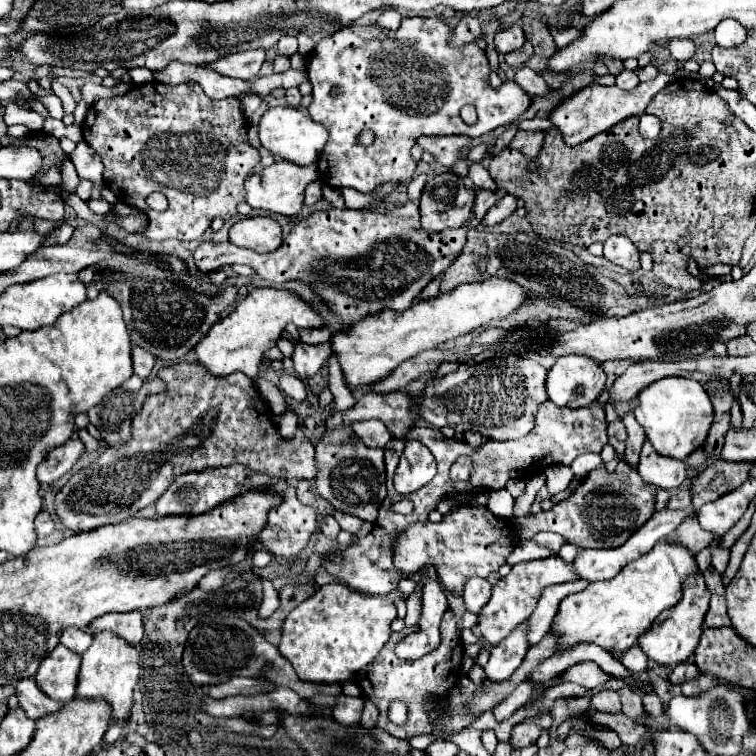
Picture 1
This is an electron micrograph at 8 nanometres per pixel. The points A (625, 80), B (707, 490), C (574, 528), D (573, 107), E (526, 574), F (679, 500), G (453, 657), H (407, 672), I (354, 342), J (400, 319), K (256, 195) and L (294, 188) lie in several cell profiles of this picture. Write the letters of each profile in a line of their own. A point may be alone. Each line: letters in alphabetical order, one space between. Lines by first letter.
A
B
C
D
E
F
G H
I J
K L

